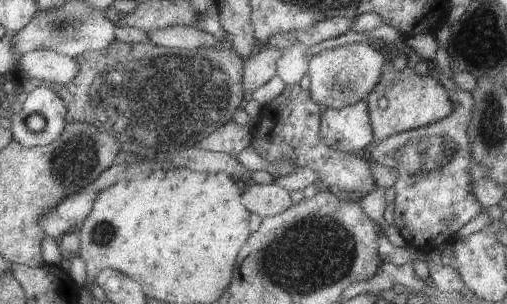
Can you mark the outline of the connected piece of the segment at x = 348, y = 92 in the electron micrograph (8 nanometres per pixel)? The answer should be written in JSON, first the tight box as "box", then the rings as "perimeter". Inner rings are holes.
{"box":[307,41,386,109],"perimeter":[[[366,41],[320,51],[310,56],[307,64],[310,98],[321,108],[335,109],[364,100],[381,78],[386,66],[384,56]]]}

